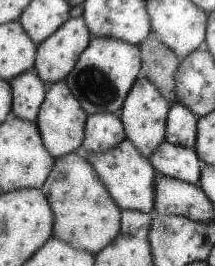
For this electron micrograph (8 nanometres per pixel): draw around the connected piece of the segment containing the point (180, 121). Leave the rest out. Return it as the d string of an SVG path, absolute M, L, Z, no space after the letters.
M175 101L173 108L168 116L168 141L171 144L195 149L195 128L197 118L195 115L180 102Z

